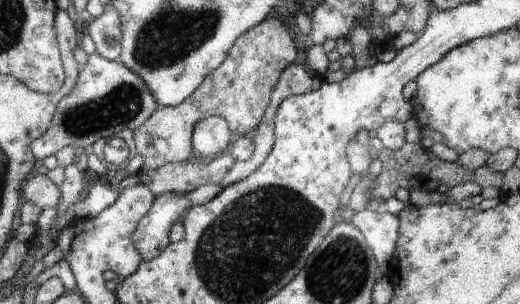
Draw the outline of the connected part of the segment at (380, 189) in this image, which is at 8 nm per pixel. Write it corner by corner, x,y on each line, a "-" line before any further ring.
406,143
397,151
389,151
387,148
377,151
371,147
370,154
373,159
381,160
382,170
376,177
376,185
369,195
370,200
374,198
382,199
385,203
388,199
395,198
395,192
399,187
417,191
437,191
439,185
445,185
449,190
455,185
461,185
465,181
477,181
481,187
497,187
501,189
504,184
504,174
493,171
487,164
478,167
477,171
467,169
457,162
449,163
441,161
431,149
425,148
422,144

